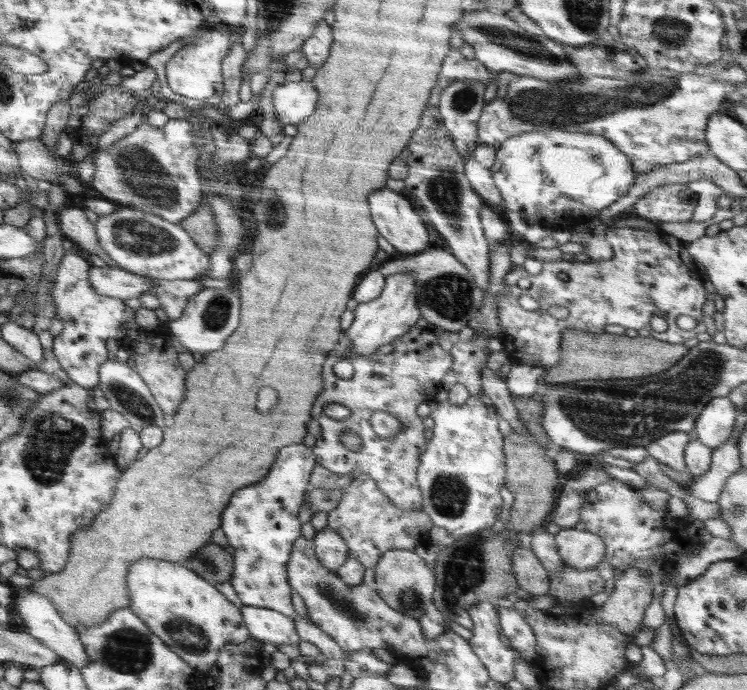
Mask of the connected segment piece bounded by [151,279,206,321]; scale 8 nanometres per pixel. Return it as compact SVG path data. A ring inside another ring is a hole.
M155 279L151 294L158 298L161 308L172 321L180 318L187 300L204 288L198 280Z

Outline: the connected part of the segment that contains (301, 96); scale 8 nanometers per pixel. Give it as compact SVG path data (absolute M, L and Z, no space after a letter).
M311 80L285 81L274 92L272 102L277 119L283 124L300 124L316 108L318 94Z

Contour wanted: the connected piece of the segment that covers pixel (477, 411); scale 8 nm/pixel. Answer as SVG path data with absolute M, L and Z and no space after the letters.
M478 397L457 406L442 402L433 406L433 436L420 455L416 480L422 497L422 510L434 526L449 533L449 543L490 529L502 508L500 488L505 486L506 458L503 436L494 407L488 407Z

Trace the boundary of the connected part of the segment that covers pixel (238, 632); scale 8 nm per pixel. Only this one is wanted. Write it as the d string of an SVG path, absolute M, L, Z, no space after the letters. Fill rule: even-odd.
M136 560L136 564L128 570L128 592L130 594L127 606L168 648L198 671L207 672L212 664L216 664L219 650L226 644L243 643L249 640L248 628L243 621L241 609L232 604L214 585L204 580L201 575L186 568L182 562L164 562L164 560Z

